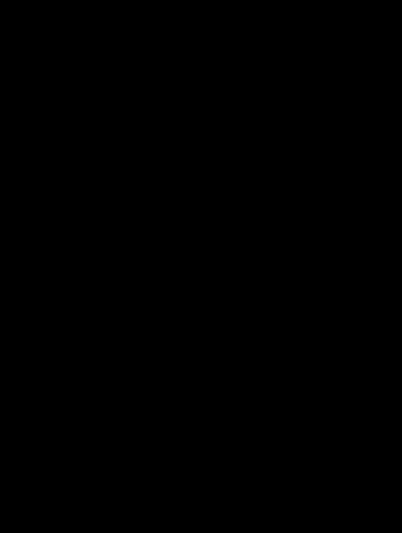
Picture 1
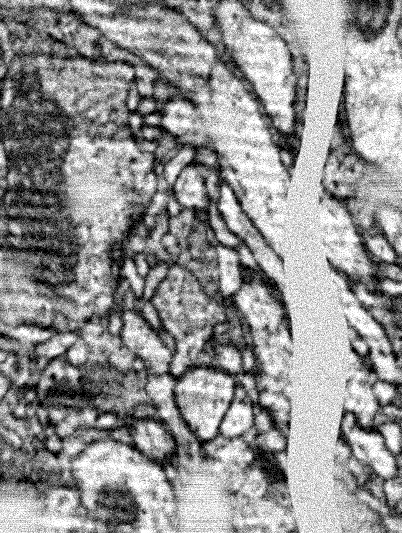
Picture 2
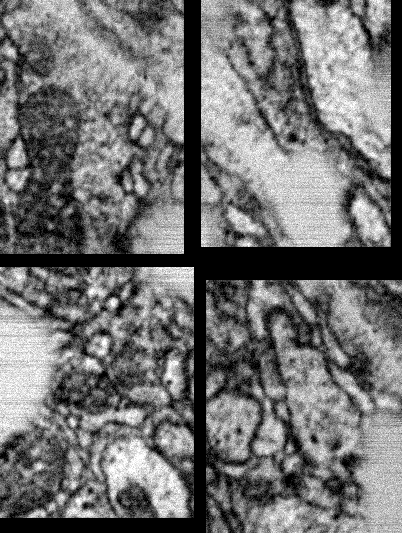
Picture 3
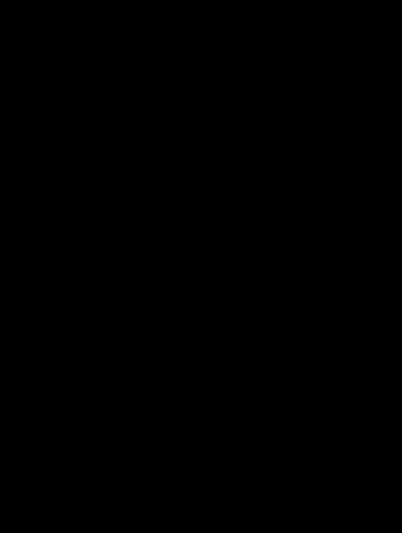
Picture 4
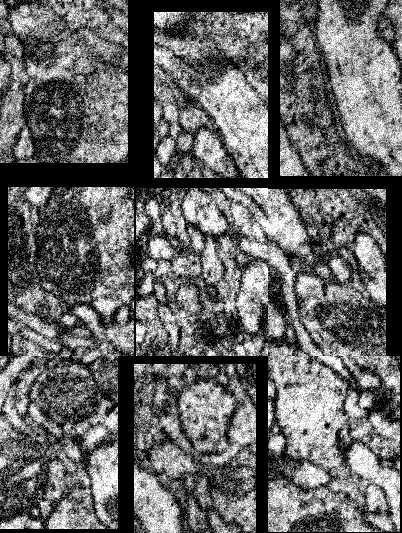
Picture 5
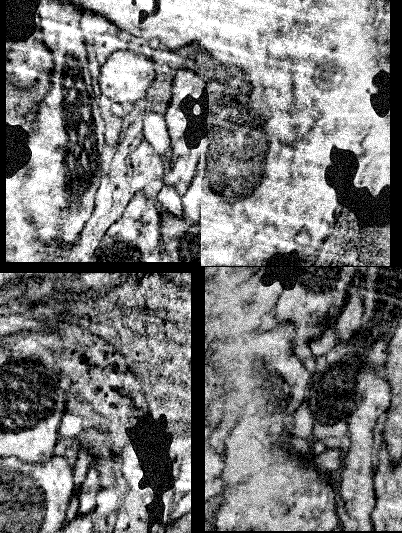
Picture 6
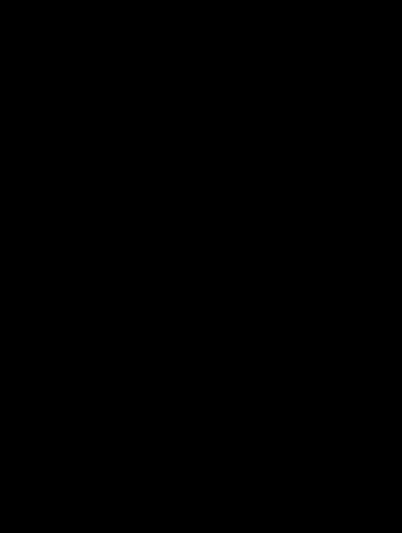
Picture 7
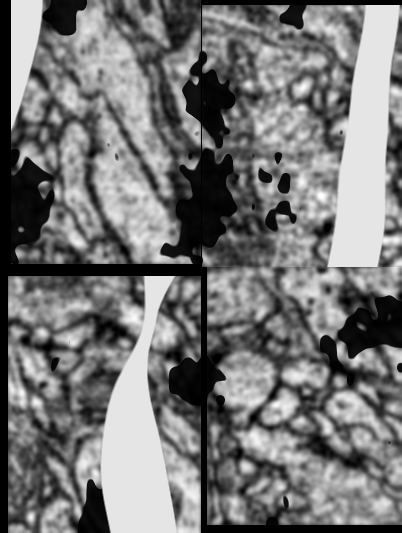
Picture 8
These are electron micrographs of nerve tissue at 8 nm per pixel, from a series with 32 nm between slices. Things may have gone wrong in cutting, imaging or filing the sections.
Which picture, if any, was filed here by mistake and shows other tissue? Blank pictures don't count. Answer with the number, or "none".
6

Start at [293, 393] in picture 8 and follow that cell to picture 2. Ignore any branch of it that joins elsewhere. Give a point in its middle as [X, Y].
[239, 416]

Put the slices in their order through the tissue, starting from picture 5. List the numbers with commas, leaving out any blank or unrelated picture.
5, 3, 2, 8

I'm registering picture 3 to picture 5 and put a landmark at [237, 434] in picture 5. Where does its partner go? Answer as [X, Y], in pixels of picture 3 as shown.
[260, 445]

